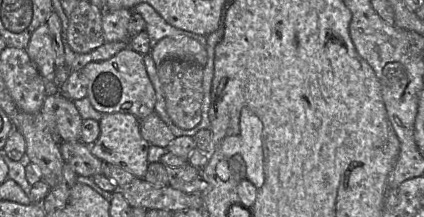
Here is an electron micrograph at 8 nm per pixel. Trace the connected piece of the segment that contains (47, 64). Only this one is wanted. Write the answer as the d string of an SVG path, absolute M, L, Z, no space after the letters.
M46 23L40 25L33 33L26 48L31 61L37 67L44 80L54 81L55 51L49 28Z

